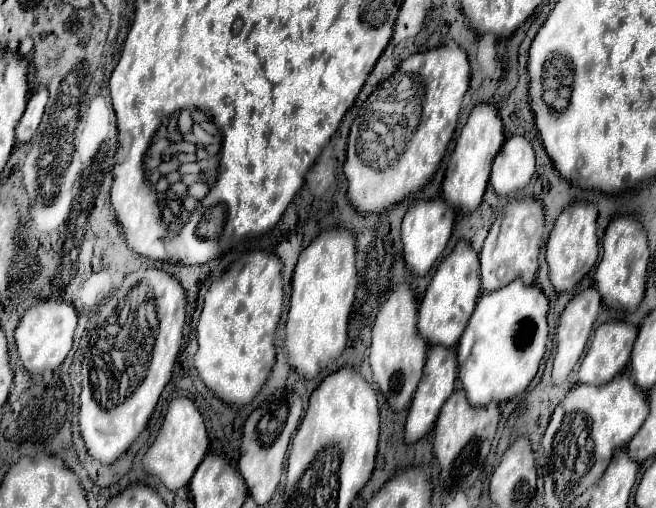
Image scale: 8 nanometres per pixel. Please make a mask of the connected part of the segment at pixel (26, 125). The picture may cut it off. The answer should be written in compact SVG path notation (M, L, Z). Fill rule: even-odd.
M39 89L29 97L27 109L25 109L25 113L17 125L17 143L19 145L29 143L29 139L37 131L41 117L43 117L43 111L45 111L45 105L47 105L47 95L49 95L47 89Z

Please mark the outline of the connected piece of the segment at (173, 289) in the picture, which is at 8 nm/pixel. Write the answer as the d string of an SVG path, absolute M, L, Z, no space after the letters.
M145 269L127 275L121 289L101 307L95 325L97 339L93 339L83 357L83 391L79 409L81 437L93 459L115 463L145 429L165 385L171 379L173 365L183 343L185 305L185 291L175 277L159 269Z

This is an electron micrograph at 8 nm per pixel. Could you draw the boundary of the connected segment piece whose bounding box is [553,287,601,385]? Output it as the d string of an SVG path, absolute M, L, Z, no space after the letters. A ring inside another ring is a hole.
M595 287L577 293L563 309L559 319L559 329L557 329L553 385L561 385L577 365L589 341L599 309L601 309L601 295Z

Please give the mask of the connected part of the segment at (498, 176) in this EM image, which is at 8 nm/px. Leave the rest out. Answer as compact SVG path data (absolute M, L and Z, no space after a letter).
M513 135L503 143L501 151L497 153L489 183L497 195L507 197L515 191L525 189L533 173L535 173L535 151L531 143L521 135Z

